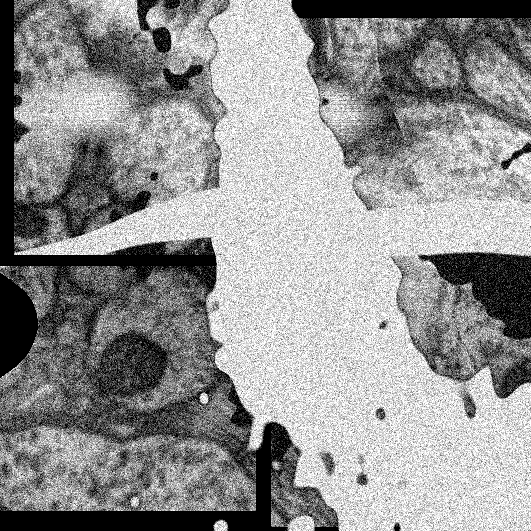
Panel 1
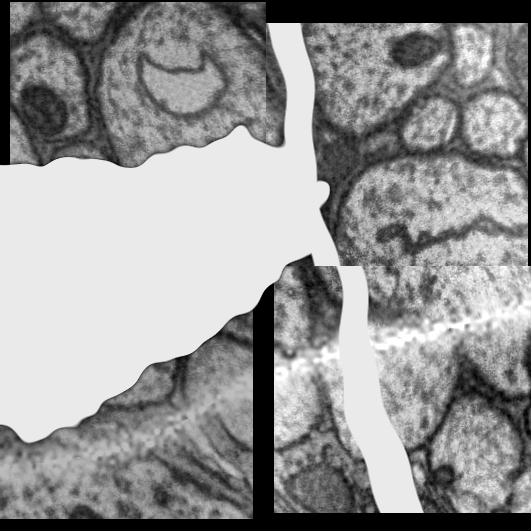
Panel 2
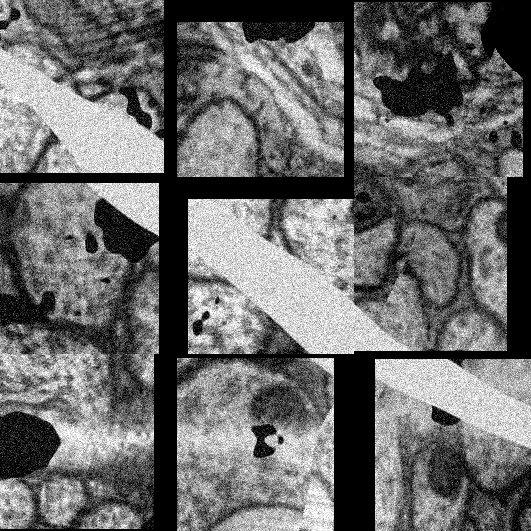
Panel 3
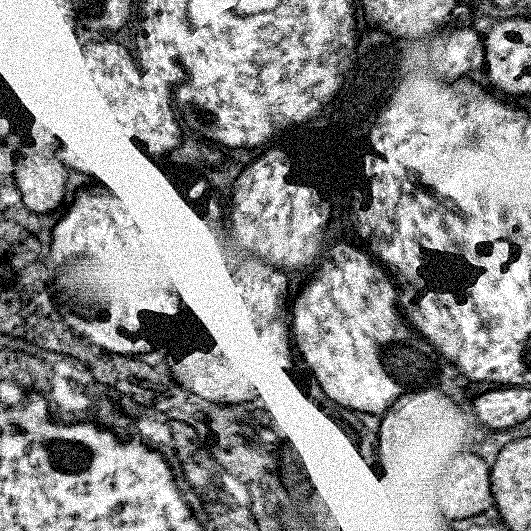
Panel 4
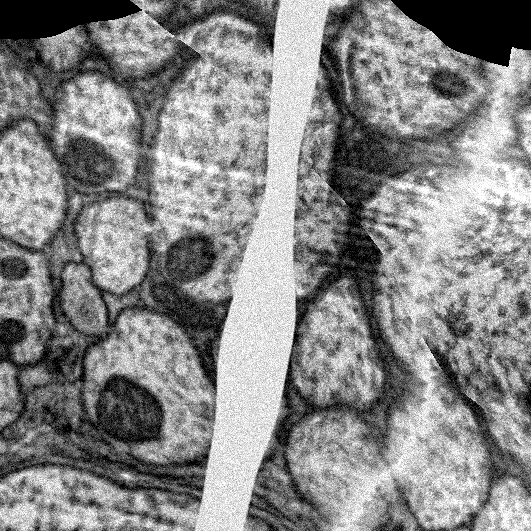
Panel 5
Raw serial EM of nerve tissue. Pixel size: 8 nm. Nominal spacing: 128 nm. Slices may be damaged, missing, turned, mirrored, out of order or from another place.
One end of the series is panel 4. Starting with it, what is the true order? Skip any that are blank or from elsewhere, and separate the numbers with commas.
4, 3, 2, 5, 1

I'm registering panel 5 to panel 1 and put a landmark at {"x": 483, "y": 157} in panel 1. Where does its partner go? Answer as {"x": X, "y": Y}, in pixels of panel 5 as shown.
{"x": 509, "y": 212}

